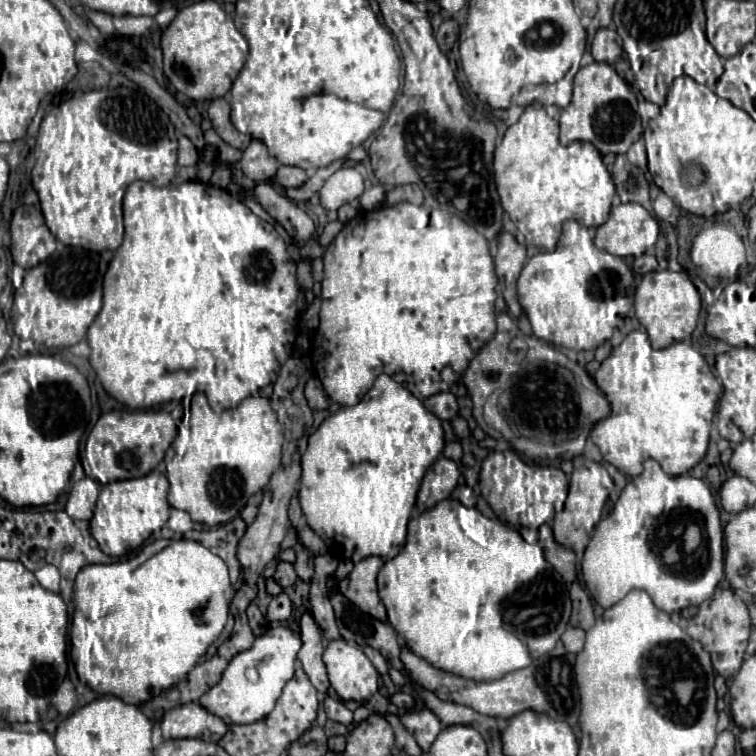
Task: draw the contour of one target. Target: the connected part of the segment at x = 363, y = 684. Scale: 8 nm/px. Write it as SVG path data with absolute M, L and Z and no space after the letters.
M333 640L323 652L331 688L341 700L365 700L379 688L379 674L371 660L345 640Z

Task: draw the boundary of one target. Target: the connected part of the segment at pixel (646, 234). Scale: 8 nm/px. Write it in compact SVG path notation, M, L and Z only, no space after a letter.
M635 202L611 208L609 220L597 228L595 246L615 256L641 256L659 234L657 220Z

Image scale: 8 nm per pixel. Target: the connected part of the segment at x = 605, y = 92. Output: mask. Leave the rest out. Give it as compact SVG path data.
M591 62L575 74L573 100L561 112L561 144L575 140L591 142L601 154L623 154L633 142L641 138L641 118L637 114L637 98L629 84L607 62Z

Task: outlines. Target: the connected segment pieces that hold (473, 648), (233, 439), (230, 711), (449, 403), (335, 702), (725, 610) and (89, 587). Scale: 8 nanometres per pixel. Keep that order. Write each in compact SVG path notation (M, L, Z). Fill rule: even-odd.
M443 500L409 520L407 544L395 558L383 564L377 586L388 622L405 640L407 648L435 668L469 680L499 680L513 670L529 666L535 658L525 640L513 636L515 628L539 628L539 624L559 624L559 628L567 628L571 614L567 586L563 584L561 574L545 560L543 548L525 542L517 530L487 518L476 507L468 508L457 500ZM423 568L427 568L431 584L423 584Z
M197 392L193 396L193 402L190 396L184 397L172 411L171 416L177 426L177 435L164 457L166 477L170 484L169 504L177 510L189 512L193 522L201 522L207 526L225 524L233 520L247 504L247 500L269 482L269 476L281 464L283 428L269 400L261 396L259 398L249 396L237 408L215 414L207 404L205 394Z
M287 626L267 628L261 636L255 638L255 644L249 650L239 652L229 666L225 668L219 684L201 696L203 708L219 716L227 726L231 724L253 724L269 716L275 708L283 686L295 676L297 652L301 648L301 636ZM249 672L255 672L255 680L249 678Z
M441 392L425 400L425 406L429 412L435 412L439 420L451 420L457 414L457 400L451 392Z
M327 695L324 708L328 719L349 726L353 722L353 712L344 706L344 702Z
M717 588L715 594L709 600L705 600L699 606L697 614L689 620L687 634L693 640L699 640L703 644L703 648L711 654L711 662L713 662L715 672L729 680L741 668L751 626L753 624L751 624L751 616L749 616L747 604L733 590L729 590L729 588L727 590L725 588Z
M185 538L167 540L159 548L155 542L147 544L127 562L81 568L73 588L75 614L69 632L71 660L75 662L79 682L97 694L113 694L127 704L141 704L159 696L183 680L221 634L233 594L235 590L223 560L199 542Z

